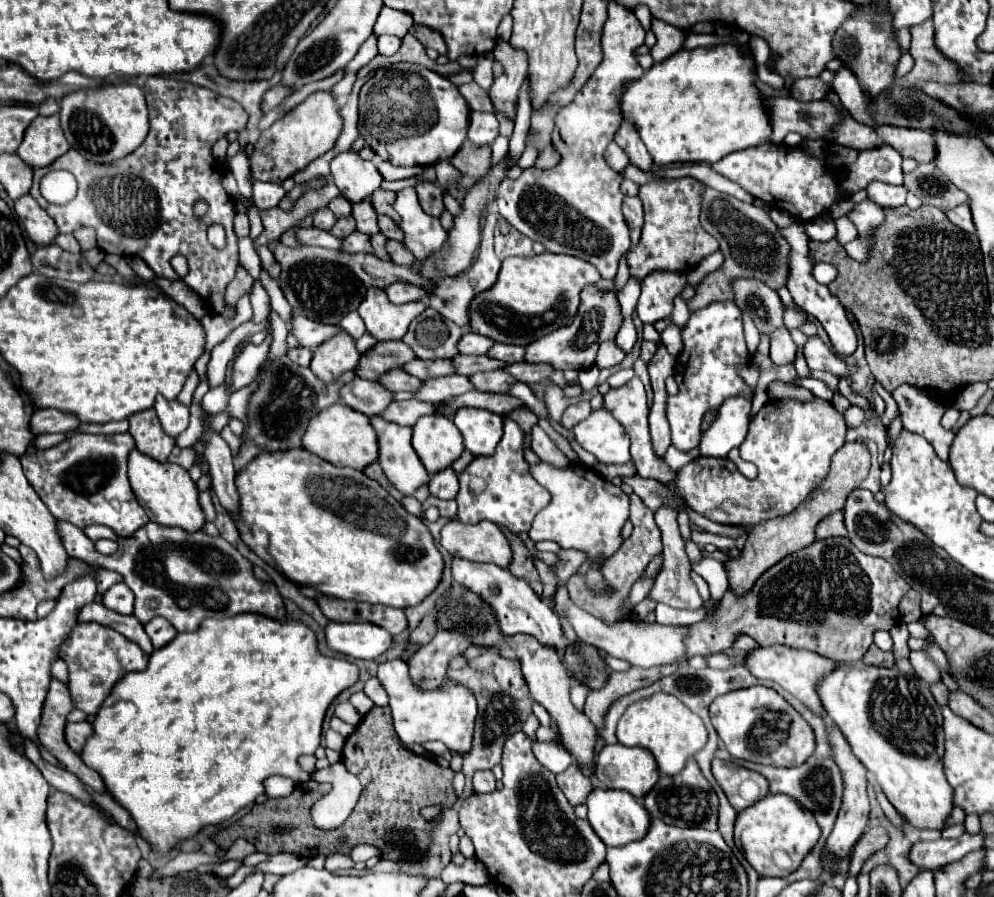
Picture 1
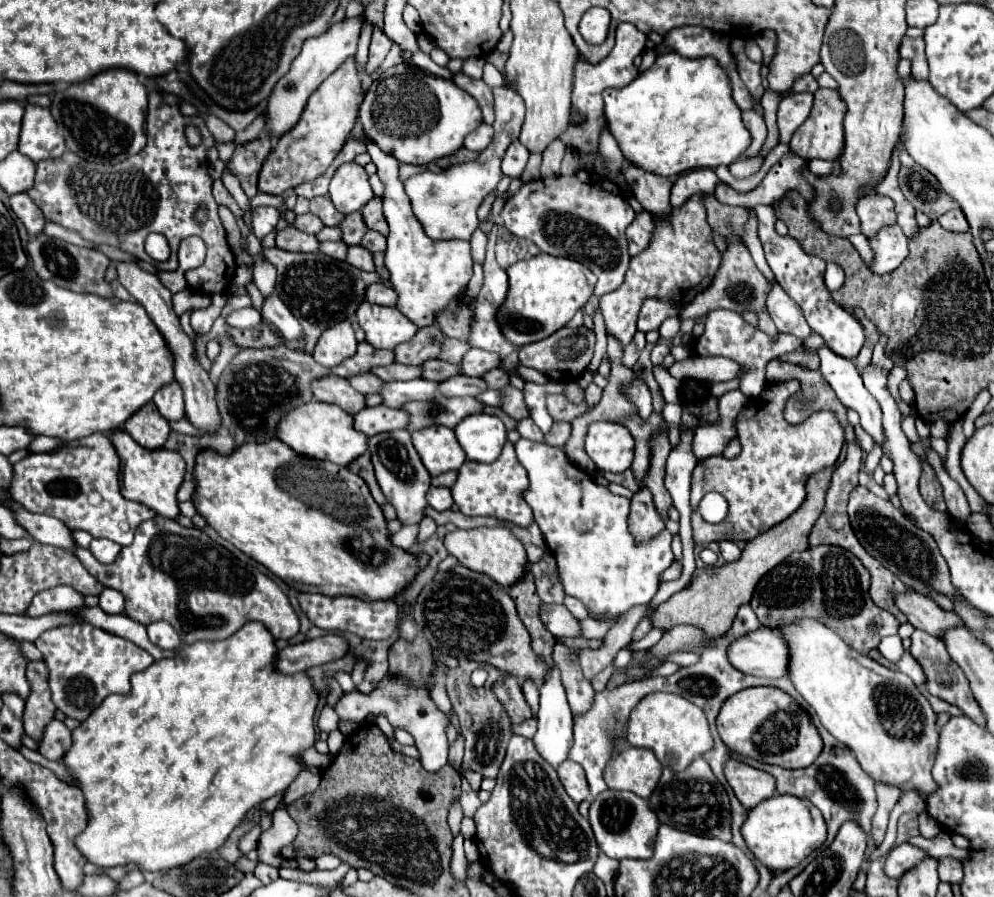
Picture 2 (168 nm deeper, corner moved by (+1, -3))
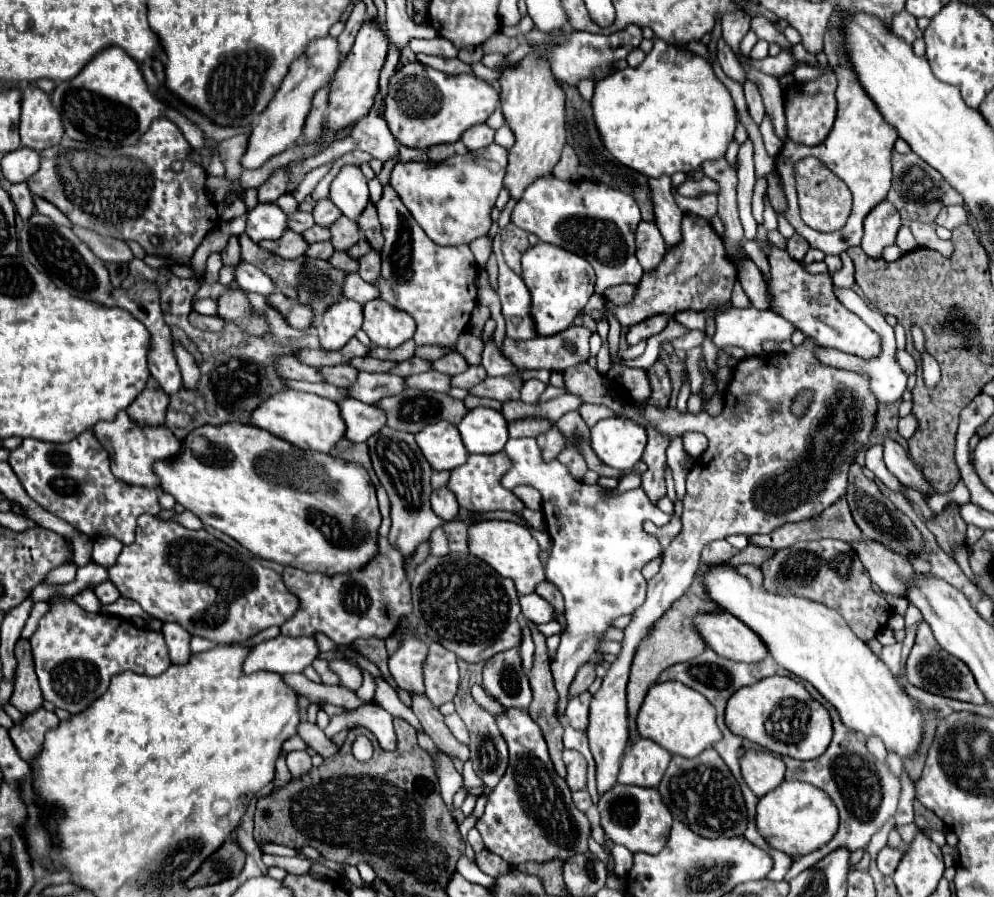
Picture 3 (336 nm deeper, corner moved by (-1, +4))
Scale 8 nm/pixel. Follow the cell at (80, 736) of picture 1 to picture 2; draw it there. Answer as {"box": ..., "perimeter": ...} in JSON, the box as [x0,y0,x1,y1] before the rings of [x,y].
{"box":[39,721,71,761],"perimeter":[[[51,721],[45,729],[45,737],[39,745],[39,753],[49,761],[61,761],[71,749],[71,731],[61,721]]]}

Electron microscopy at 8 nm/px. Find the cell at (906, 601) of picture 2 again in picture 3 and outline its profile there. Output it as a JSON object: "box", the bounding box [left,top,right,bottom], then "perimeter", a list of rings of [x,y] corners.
{"box":[849,540,913,596],"perimeter":[[[871,540],[849,542],[849,546],[857,552],[859,560],[867,568],[871,580],[889,594],[905,596],[903,584],[895,578],[895,574],[913,574],[913,566],[901,554],[895,554],[889,546]]]}

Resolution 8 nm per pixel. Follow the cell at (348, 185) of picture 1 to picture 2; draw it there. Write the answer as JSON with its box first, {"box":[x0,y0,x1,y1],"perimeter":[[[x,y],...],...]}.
{"box":[329,161,373,215],"perimeter":[[[353,161],[341,165],[331,179],[329,197],[337,211],[341,211],[343,215],[359,211],[373,199],[373,189],[369,185],[365,169]]]}

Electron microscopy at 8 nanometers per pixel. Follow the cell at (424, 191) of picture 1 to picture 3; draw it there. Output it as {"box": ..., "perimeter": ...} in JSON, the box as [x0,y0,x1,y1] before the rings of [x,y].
{"box":[391,124,507,246],"perimeter":[[[477,124],[477,126],[471,126],[467,132],[463,132],[461,136],[467,150],[471,150],[465,156],[451,156],[445,162],[397,162],[395,164],[391,172],[391,186],[399,194],[401,202],[407,206],[411,216],[417,220],[417,224],[425,230],[425,234],[435,244],[439,246],[471,244],[473,240],[489,232],[491,210],[495,206],[499,190],[503,188],[503,178],[505,178],[505,168],[507,168],[507,150],[493,144],[493,134],[495,130],[489,128],[487,124]]]}

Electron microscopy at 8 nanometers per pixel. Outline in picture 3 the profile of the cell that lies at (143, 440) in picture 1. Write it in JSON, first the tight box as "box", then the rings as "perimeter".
{"box":[127,378,169,424],"perimeter":[[[155,378],[147,380],[147,386],[143,392],[127,406],[127,414],[137,422],[137,424],[163,424],[165,422],[165,412],[169,406],[169,396],[163,392],[163,388],[155,382]]]}

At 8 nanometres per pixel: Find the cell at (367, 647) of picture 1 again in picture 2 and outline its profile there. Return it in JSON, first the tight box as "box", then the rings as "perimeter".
{"box":[275,633,351,673],"perimeter":[[[329,633],[279,651],[275,667],[281,673],[299,673],[299,671],[307,671],[313,665],[323,665],[341,659],[345,655],[351,655],[349,641],[341,635]]]}

